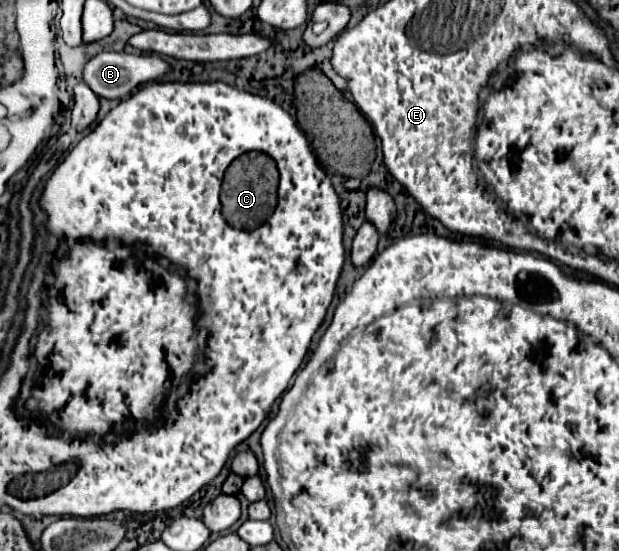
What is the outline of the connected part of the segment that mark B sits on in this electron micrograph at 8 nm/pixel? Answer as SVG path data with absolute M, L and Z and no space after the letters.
M98 53L94 55L86 65L82 73L82 81L98 95L106 99L122 99L126 97L134 87L154 81L160 75L170 71L170 65L162 61L156 55L128 55L128 53Z

